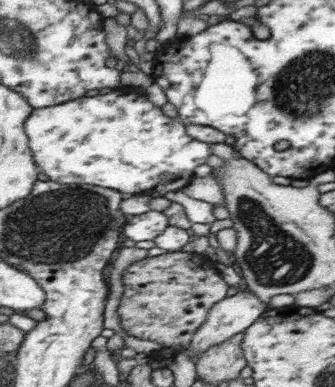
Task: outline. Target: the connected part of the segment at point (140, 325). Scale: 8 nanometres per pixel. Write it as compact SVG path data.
M180 251L135 261L124 270L120 281L124 292L117 311L120 325L128 334L162 346L148 358L166 360L183 352L197 361L190 351L190 337L204 324L209 310L228 295L229 286L215 264L206 253Z

